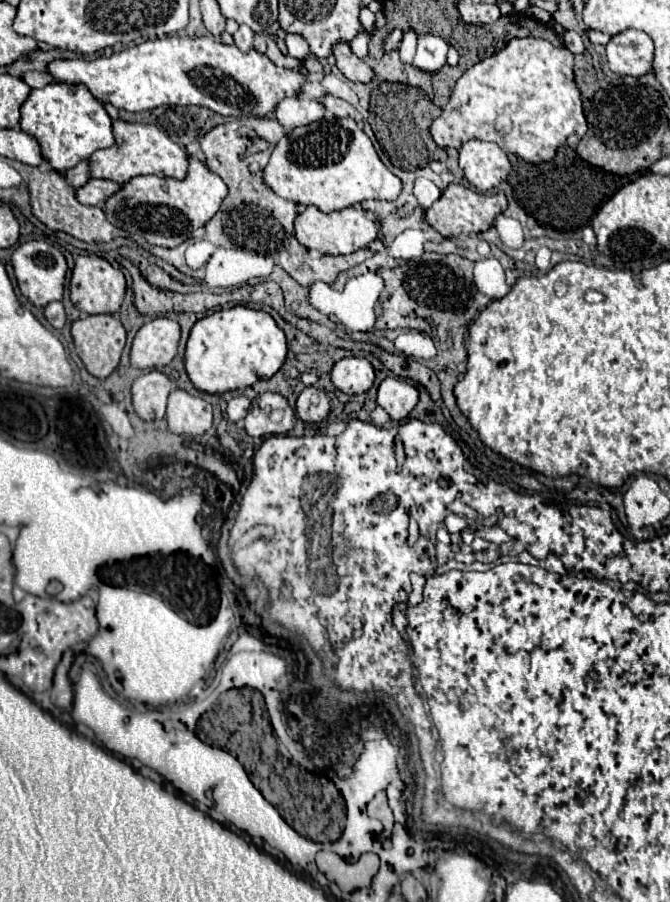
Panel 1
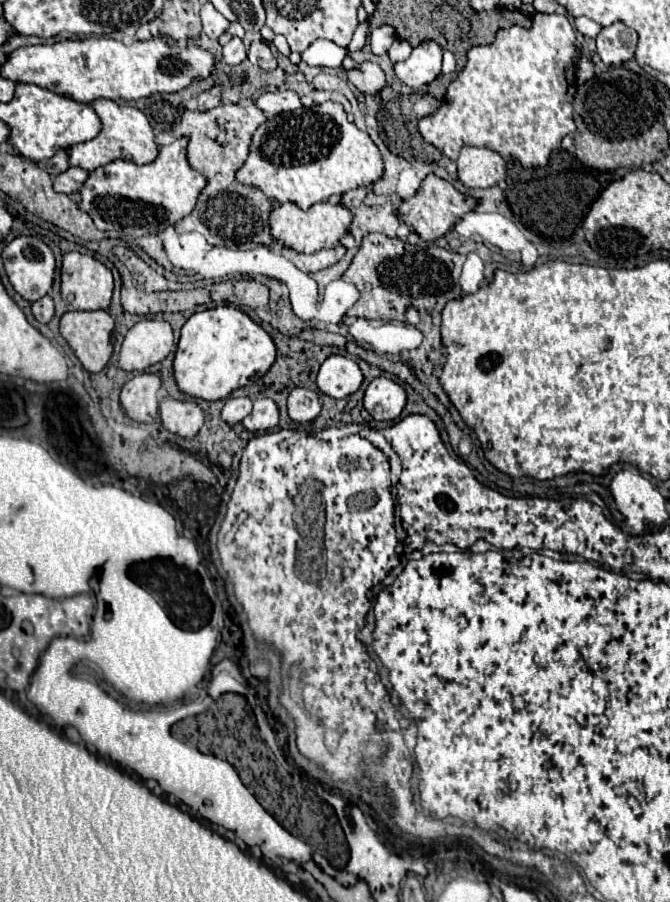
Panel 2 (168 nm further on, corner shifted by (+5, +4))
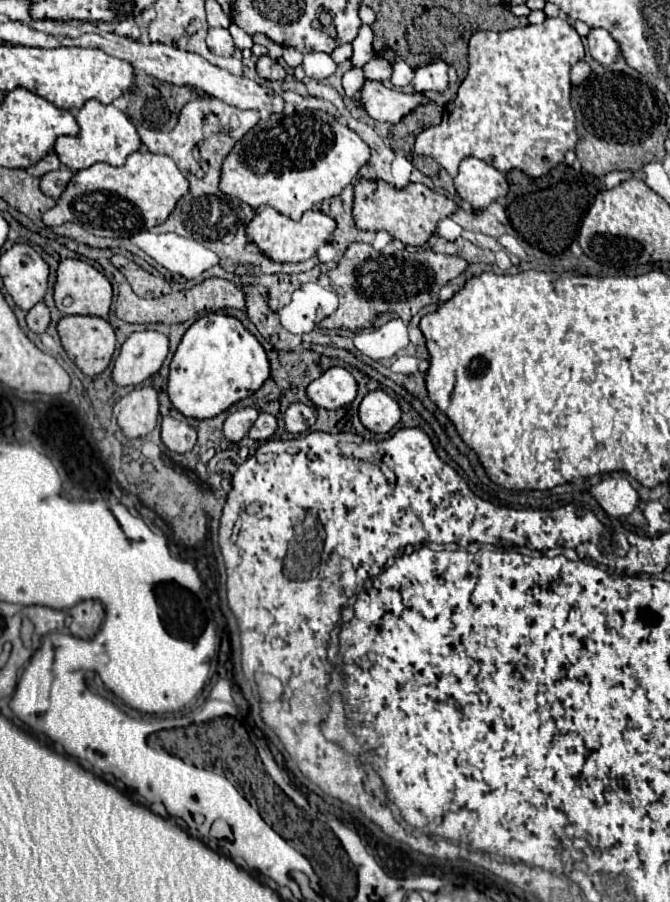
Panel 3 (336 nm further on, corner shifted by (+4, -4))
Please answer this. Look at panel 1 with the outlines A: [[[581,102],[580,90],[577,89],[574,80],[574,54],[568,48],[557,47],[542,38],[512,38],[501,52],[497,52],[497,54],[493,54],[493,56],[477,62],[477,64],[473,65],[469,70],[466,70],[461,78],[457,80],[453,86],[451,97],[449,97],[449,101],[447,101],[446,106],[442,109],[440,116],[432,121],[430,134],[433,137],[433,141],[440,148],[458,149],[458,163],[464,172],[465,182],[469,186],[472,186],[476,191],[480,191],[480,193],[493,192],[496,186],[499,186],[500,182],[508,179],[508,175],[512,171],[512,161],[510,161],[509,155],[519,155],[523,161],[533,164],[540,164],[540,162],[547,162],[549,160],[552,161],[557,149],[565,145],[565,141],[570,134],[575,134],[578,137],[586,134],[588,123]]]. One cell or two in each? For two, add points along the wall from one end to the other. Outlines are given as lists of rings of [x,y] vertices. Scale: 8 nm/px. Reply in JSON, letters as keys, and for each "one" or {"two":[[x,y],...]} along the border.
{"A":{"two":[[459,149],[468,139],[478,138],[494,141],[509,154]]}}

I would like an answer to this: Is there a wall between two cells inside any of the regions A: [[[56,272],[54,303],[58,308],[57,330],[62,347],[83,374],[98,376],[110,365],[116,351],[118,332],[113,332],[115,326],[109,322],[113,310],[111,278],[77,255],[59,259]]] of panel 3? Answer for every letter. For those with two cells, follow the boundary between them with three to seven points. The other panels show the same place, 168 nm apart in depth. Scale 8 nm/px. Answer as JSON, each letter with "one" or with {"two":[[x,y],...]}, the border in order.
{"A":{"two":[[59,316],[74,314],[96,315],[108,319]]}}

